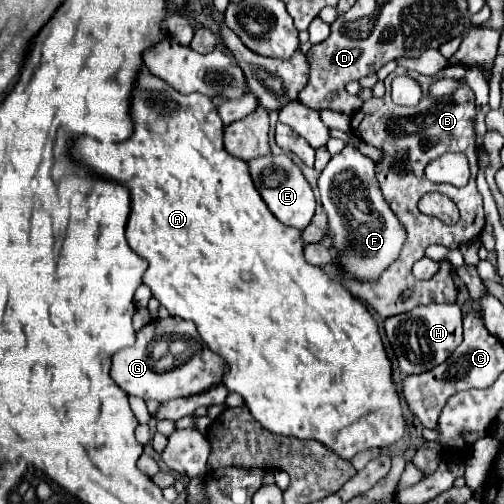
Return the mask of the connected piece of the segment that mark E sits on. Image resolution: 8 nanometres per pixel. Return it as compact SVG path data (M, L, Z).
M269 154L263 158L253 158L249 162L249 172L251 172L257 192L261 194L267 208L273 212L273 216L277 220L281 220L287 226L299 228L299 230L307 228L307 224L311 222L311 218L315 214L313 190L311 190L309 182L305 180L303 172L299 170L299 166L287 154L279 154L279 156Z

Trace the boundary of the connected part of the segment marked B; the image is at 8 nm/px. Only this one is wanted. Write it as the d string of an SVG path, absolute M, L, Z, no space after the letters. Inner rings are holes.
M453 66L453 68L443 70L437 76L423 76L419 72L397 68L395 72L391 72L385 78L385 88L387 88L387 94L383 98L371 98L371 100L363 102L361 110L357 114L353 114L351 132L355 136L359 136L363 142L383 150L383 156L375 168L375 176L377 176L377 182L381 186L385 202L391 206L391 210L399 218L401 226L407 230L407 240L401 248L399 258L391 266L387 266L375 282L359 282L359 280L355 280L355 276L349 278L349 274L345 276L345 272L341 274L339 270L335 270L335 276L355 298L361 298L367 304L371 304L381 318L391 318L391 316L409 312L415 306L425 306L431 302L445 302L445 304L455 302L457 292L455 292L455 284L453 284L453 276L451 276L453 274L451 264L447 260L439 262L439 272L431 280L415 280L415 276L411 274L411 266L413 266L413 262L417 262L419 258L425 256L425 250L429 244L441 244L445 248L459 248L461 244L475 240L485 228L485 216L483 216L483 200L481 200L481 194L475 186L477 152L475 152L475 132L473 132L473 122L471 122L471 118L475 116L475 94L465 84L465 70ZM399 74L415 78L425 92L423 100L415 108L397 106L391 102L391 80ZM441 78L459 80L459 88L453 94L449 94L447 98L445 96L431 98L429 88L431 88L431 84L435 84ZM445 152L463 152L469 158L471 178L469 178L469 184L465 188L427 184L427 178L425 178L427 162L445 154ZM427 192L441 192L457 204L461 218L455 226L447 226L441 220L419 212L417 202ZM409 288L413 290L413 298L407 302L401 302L399 294L403 290L409 290Z

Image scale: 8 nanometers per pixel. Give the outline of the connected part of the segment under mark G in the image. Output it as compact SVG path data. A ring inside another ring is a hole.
M169 316L165 320L151 320L137 332L135 338L137 340L131 348L123 348L113 354L111 376L127 394L139 396L143 400L165 402L171 398L203 394L219 386L229 370L227 362L223 362L221 356L217 356L209 350L207 344L203 344L203 338L199 336L195 324L183 318Z

